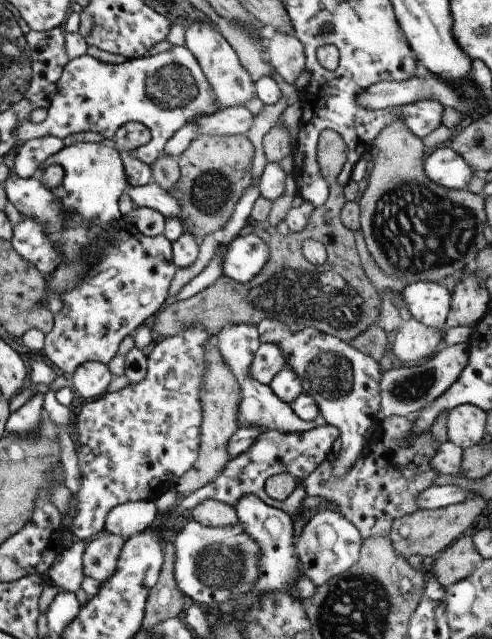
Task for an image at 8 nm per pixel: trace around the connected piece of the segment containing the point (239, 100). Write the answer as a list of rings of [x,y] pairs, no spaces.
[[[196,21],[192,23],[186,29],[185,43],[185,46],[197,58],[203,73],[212,85],[218,103],[218,111],[236,105],[244,106],[244,103],[250,102],[250,99],[256,96],[253,92],[254,81],[240,64],[235,50],[212,22]]]

